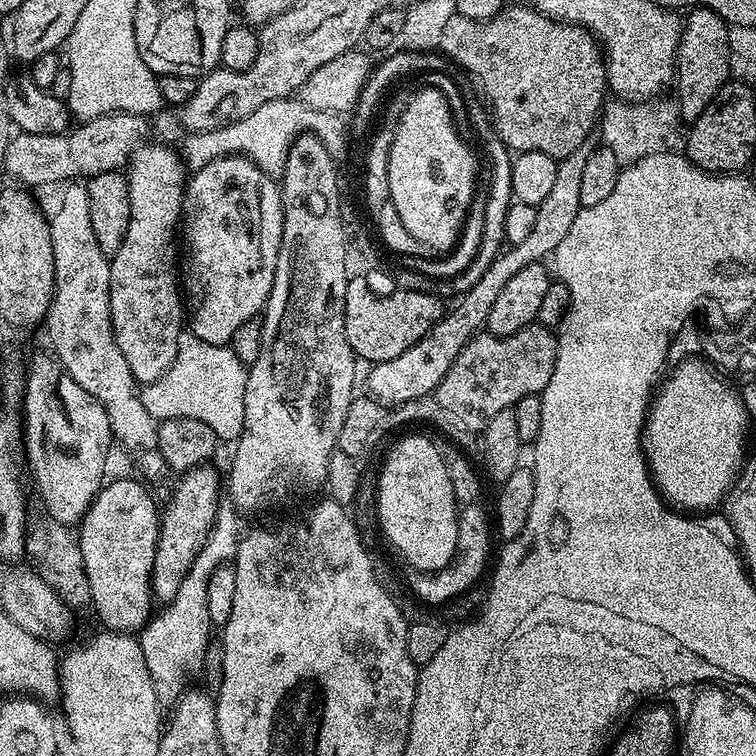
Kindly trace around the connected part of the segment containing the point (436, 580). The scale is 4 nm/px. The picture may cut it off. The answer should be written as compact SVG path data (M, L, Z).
M480 502L463 505L457 513L458 546L455 548L454 558L446 567L438 572L422 572L409 567L405 569L411 590L422 601L428 604L444 604L470 589L481 576L488 560L492 536L494 540L489 511L487 514L482 505Z

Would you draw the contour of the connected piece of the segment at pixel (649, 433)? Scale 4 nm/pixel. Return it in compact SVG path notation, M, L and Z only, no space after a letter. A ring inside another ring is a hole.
M690 358L671 365L668 388L655 393L656 412L647 413L642 437L648 443L646 459L654 470L654 484L661 497L669 505L688 512L715 506L720 501L724 484L732 480L732 472L740 464L740 436L744 436L740 400L716 380L712 371L700 372L701 364L698 358Z

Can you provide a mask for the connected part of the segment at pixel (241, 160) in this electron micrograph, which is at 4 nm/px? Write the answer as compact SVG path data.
M220 156L191 173L184 189L184 211L182 213L182 292L186 297L186 320L190 325L191 335L202 338L202 342L228 346L232 343L234 330L238 330L238 326L242 326L242 322L259 317L263 313L264 306L268 303L270 290L274 286L283 221L284 205L280 202L280 189L277 181L269 173L263 172L247 156Z

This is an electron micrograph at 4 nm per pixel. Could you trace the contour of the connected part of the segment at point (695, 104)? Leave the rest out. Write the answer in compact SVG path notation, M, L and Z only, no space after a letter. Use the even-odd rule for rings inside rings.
M693 8L687 16L680 30L680 45L676 51L674 100L678 105L681 121L693 122L711 104L716 103L722 86L728 83L732 75L728 37L730 25L717 12L708 8Z

